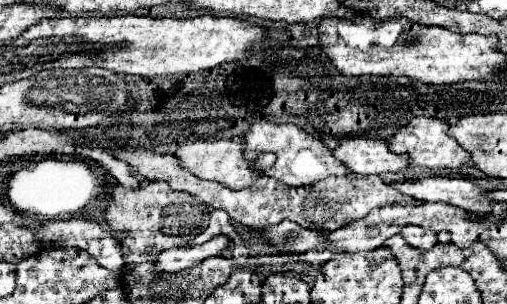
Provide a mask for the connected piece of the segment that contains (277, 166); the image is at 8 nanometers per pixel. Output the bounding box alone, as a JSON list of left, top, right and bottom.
[243,122,349,186]

